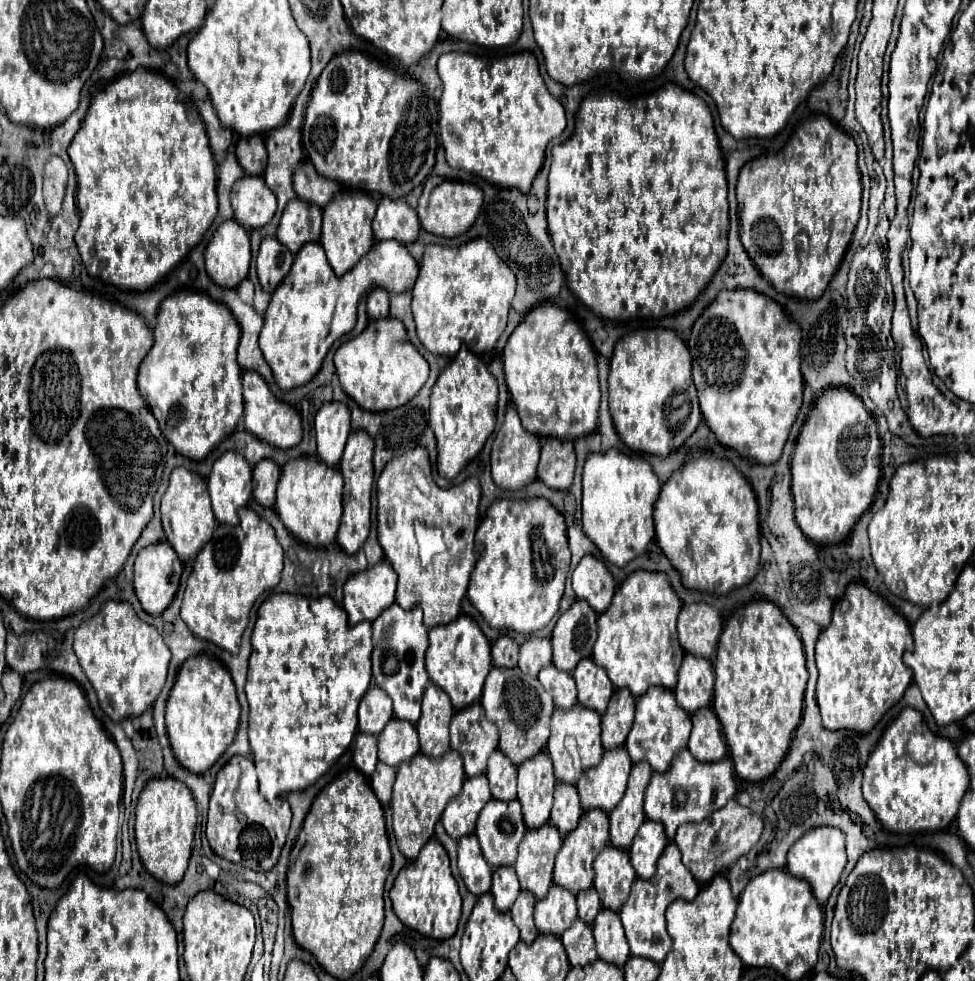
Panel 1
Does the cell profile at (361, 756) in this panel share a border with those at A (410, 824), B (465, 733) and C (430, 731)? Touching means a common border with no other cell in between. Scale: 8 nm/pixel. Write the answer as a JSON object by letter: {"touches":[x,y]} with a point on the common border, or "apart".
{"A":"apart","B":"apart","C":"apart"}

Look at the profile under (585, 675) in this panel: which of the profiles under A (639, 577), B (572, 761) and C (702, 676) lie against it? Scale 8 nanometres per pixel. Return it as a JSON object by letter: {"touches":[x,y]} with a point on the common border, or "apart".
{"A":{"touches":[604,670]},"B":{"touches":[589,707]},"C":"apart"}

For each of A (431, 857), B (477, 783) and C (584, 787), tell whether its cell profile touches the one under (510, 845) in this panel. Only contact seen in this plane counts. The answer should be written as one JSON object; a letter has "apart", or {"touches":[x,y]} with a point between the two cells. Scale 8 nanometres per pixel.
{"A":"apart","B":{"touches":[478,815]},"C":"apart"}

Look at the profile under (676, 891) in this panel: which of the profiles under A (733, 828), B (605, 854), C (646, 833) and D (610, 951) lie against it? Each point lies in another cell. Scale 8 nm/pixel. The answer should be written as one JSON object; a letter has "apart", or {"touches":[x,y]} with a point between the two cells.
{"A":{"touches":[684,864]},"B":{"touches":[628,895]},"C":{"touches":[656,865]},"D":{"touches":[624,932]}}

